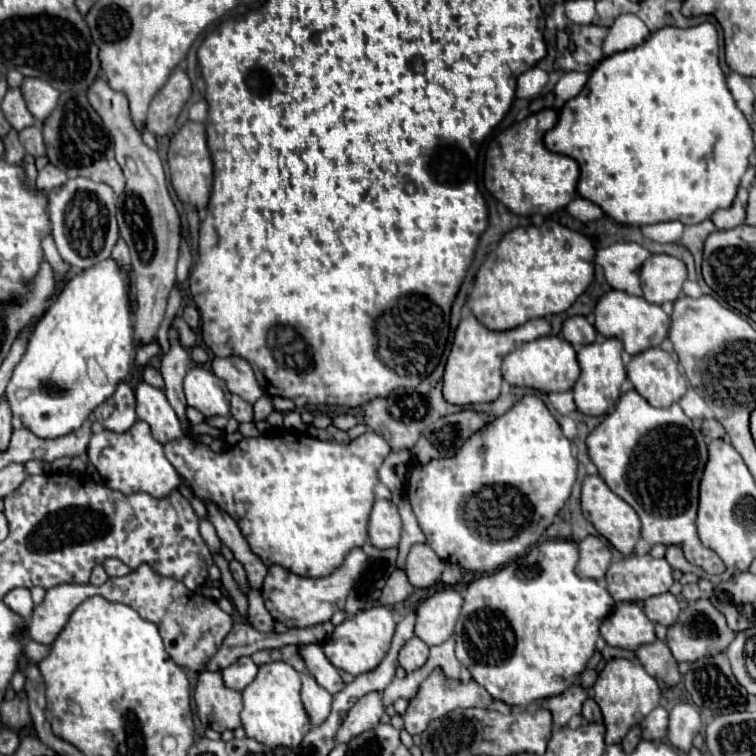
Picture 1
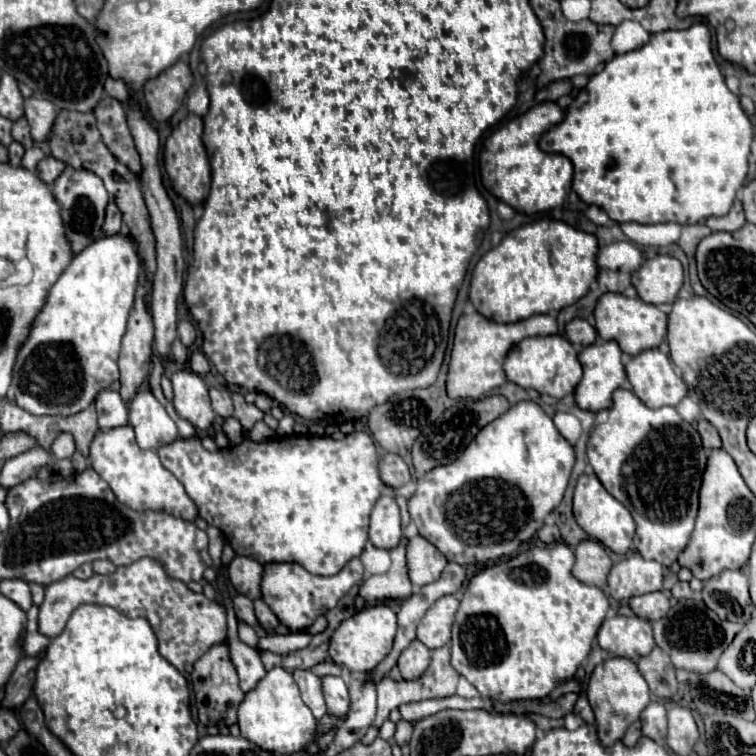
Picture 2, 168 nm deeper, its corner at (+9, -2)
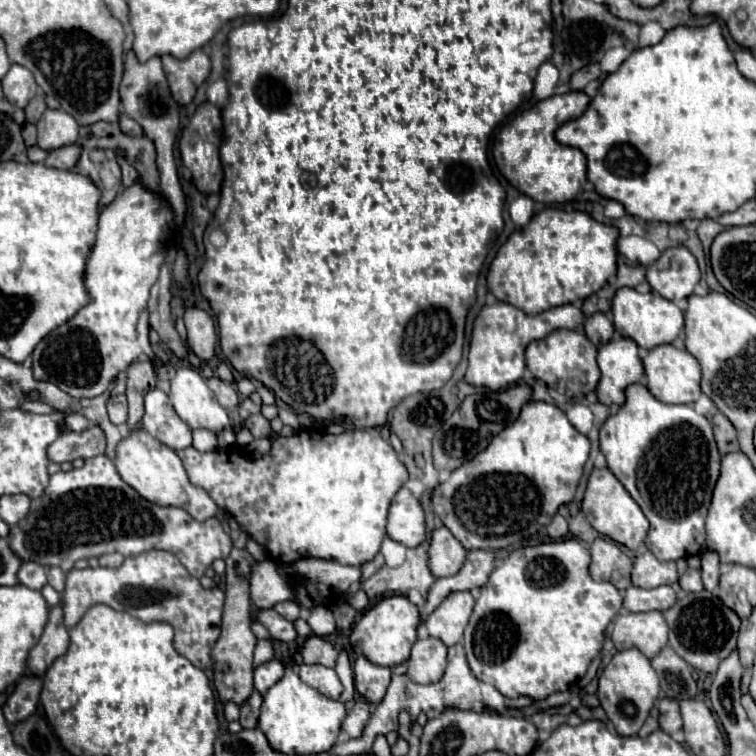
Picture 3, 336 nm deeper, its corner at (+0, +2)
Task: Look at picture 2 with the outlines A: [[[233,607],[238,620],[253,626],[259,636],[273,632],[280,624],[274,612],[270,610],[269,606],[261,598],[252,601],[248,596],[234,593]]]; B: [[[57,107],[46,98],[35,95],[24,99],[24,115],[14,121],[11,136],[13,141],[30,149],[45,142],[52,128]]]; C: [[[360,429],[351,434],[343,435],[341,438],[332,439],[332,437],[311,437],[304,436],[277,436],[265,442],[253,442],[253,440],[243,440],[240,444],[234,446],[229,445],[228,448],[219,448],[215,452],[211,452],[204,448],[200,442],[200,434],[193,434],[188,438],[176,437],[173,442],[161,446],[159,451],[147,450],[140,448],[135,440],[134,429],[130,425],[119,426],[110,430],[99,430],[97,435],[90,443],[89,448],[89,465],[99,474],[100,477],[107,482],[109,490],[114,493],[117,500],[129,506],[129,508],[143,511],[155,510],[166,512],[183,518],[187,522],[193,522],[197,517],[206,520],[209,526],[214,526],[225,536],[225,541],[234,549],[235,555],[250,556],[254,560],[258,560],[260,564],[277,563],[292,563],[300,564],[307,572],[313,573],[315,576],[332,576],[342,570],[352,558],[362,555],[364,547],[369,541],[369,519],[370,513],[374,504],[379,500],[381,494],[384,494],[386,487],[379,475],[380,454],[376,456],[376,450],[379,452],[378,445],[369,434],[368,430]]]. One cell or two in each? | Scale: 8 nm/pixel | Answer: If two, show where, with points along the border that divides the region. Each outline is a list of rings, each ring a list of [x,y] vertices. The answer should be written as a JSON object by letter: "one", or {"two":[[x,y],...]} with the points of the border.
{"A":{"two":[[253,601],[253,614],[257,623],[266,633]]},"B":{"two":[[23,117],[28,124],[30,136],[35,143]]},"C":{"two":[[158,452],[159,461],[184,488],[185,493],[195,505],[198,516]]}}

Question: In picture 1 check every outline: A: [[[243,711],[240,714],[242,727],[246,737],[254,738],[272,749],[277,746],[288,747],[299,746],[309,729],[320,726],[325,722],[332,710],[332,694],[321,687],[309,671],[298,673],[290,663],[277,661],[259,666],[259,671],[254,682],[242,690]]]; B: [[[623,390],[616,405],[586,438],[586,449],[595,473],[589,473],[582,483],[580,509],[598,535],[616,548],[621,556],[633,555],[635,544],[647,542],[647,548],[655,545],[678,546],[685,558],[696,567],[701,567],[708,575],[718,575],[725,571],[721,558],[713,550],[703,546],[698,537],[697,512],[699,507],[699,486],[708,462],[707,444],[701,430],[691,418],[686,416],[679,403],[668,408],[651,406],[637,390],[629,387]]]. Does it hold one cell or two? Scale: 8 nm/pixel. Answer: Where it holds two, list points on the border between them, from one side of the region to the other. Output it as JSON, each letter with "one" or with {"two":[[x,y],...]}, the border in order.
{"A":{"two":[[300,673],[301,686],[299,695],[312,726]]},"B":{"two":[[600,475],[638,516],[638,520],[641,523],[641,541]]}}

